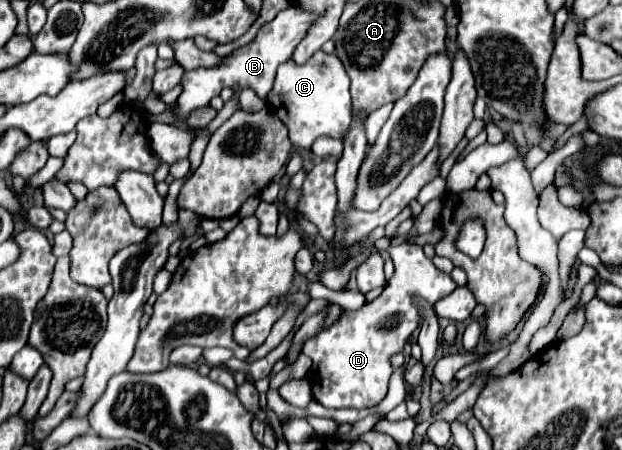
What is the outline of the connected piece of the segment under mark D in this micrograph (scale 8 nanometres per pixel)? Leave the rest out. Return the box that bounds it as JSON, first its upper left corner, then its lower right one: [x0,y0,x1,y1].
[307,238,457,408]

